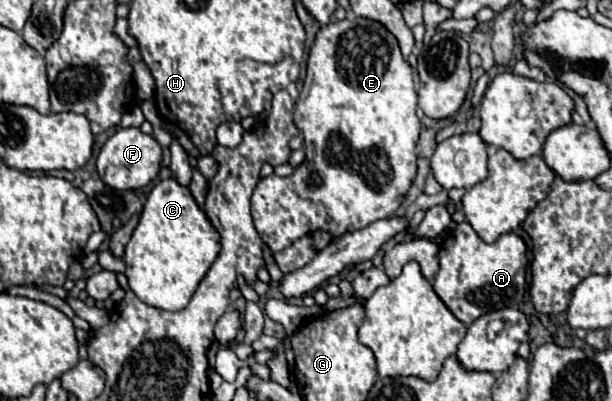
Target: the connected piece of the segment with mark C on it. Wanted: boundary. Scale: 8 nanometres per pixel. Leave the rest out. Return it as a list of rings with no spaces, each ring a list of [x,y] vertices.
[[[165,179],[149,193],[139,225],[125,247],[125,277],[143,303],[163,311],[181,311],[217,259],[219,249],[219,233],[197,207],[191,191],[175,179]]]

